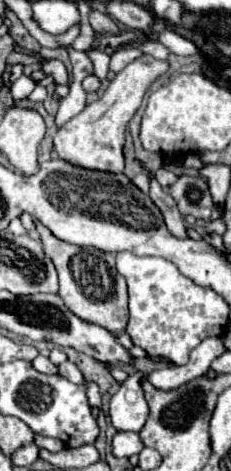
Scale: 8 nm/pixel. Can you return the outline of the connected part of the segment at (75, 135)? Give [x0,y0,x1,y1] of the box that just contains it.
[53,55,167,173]

